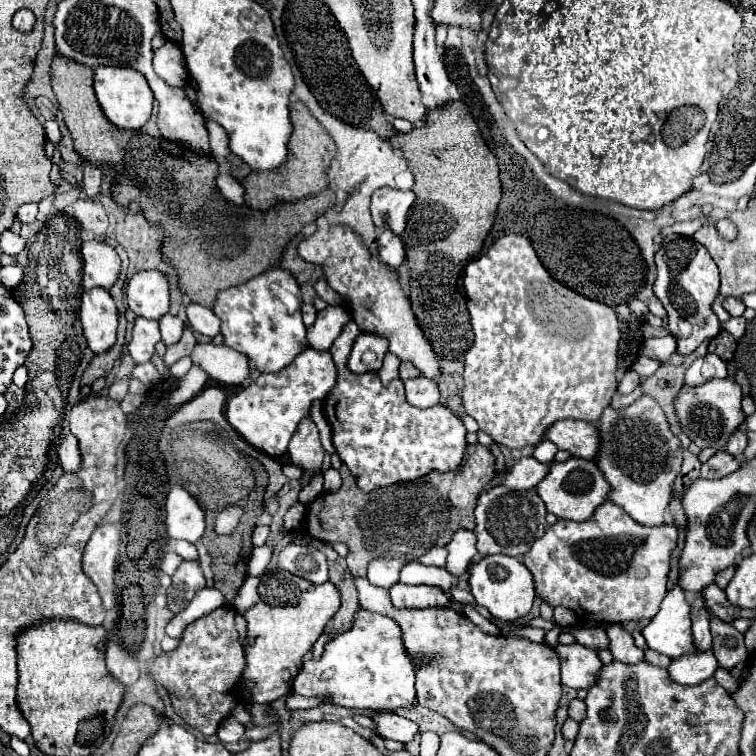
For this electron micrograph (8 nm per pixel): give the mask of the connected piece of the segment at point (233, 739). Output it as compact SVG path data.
M227 717L227 719L219 725L219 731L217 731L217 737L219 737L223 743L239 743L243 735L245 735L245 727L243 727L235 717Z

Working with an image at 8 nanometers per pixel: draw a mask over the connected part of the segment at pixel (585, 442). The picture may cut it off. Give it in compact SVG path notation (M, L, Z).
M561 419L547 429L545 439L555 443L559 449L569 451L573 457L583 459L593 459L599 449L597 427L587 421Z

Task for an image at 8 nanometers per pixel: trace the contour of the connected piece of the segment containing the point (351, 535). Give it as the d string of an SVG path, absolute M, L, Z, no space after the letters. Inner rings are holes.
M481 443L477 445L467 445L463 465L456 471L438 472L433 471L425 477L415 479L415 481L401 482L389 487L381 488L373 493L361 491L353 475L345 465L339 469L343 477L341 489L333 493L321 493L315 501L307 505L307 517L305 517L305 529L311 537L325 541L325 543L345 543L349 549L347 555L347 573L351 577L365 577L365 569L369 561L373 559L407 559L407 561L417 561L421 555L425 555L431 547L439 545L445 547L453 533L459 529L475 529L475 503L481 493L481 487L495 475L495 457L489 447L483 447Z

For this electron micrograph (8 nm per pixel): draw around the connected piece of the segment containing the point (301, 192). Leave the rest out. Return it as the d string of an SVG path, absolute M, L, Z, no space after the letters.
M291 101L291 123L293 137L289 141L289 161L275 173L249 173L243 181L245 201L255 211L269 211L285 201L297 201L309 195L317 195L327 187L327 171L337 155L335 141L323 129L323 125L309 113L307 105L301 101Z

